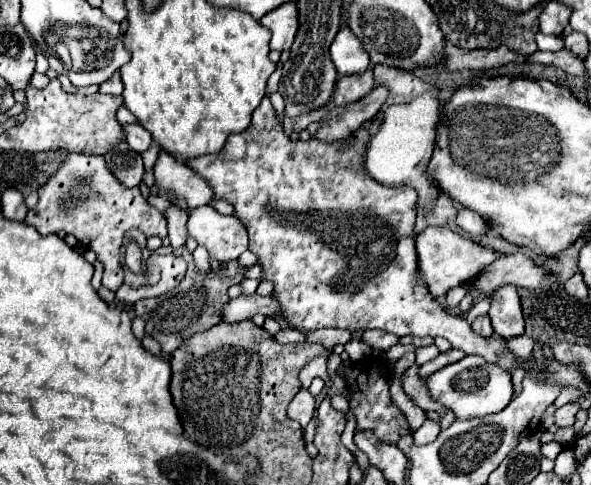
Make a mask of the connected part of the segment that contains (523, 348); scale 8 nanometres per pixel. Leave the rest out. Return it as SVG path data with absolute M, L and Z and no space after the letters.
M523 335L523 337L515 337L515 339L509 339L507 341L509 349L513 349L513 353L517 353L517 357L521 361L525 361L525 357L529 357L537 345L535 339L531 339L529 335Z

